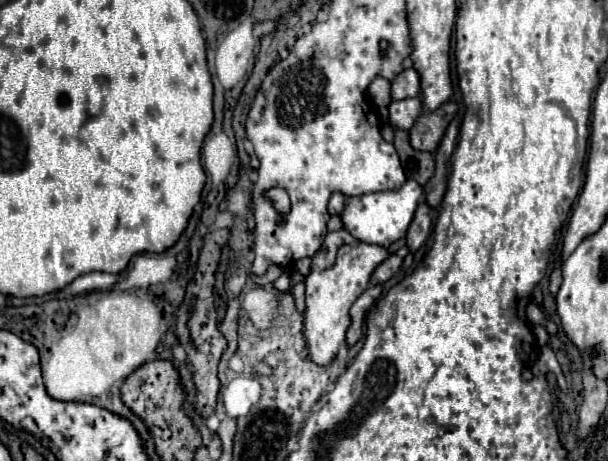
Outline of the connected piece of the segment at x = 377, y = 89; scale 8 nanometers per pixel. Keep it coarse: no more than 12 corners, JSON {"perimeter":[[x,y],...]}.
{"perimeter":[[375,77],[367,87],[369,97],[379,105],[387,107],[389,81]]}

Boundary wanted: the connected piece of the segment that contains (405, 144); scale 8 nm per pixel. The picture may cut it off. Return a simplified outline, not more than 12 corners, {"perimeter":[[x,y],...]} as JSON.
{"perimeter":[[405,131],[393,145],[407,179],[425,185],[435,169],[433,155],[415,151]]}

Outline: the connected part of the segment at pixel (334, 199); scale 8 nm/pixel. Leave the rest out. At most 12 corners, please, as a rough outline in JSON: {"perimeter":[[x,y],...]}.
{"perimeter":[[333,193],[327,211],[339,215],[345,207],[345,195]]}

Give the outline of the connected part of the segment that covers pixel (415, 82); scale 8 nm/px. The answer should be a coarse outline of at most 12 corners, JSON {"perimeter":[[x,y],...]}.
{"perimeter":[[403,69],[391,81],[391,99],[419,95],[419,75]]}

